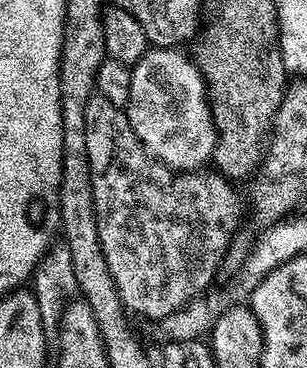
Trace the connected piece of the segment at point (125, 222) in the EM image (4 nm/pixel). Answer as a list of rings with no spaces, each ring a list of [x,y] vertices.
[[[98,93],[86,101],[86,153],[92,170],[98,241],[125,308],[129,312],[137,311],[151,321],[159,321],[209,290],[214,283],[212,278],[224,254],[229,254],[230,244],[241,226],[240,195],[232,188],[235,186],[219,173],[177,173],[152,158],[141,147],[127,114],[110,105],[110,101]]]

